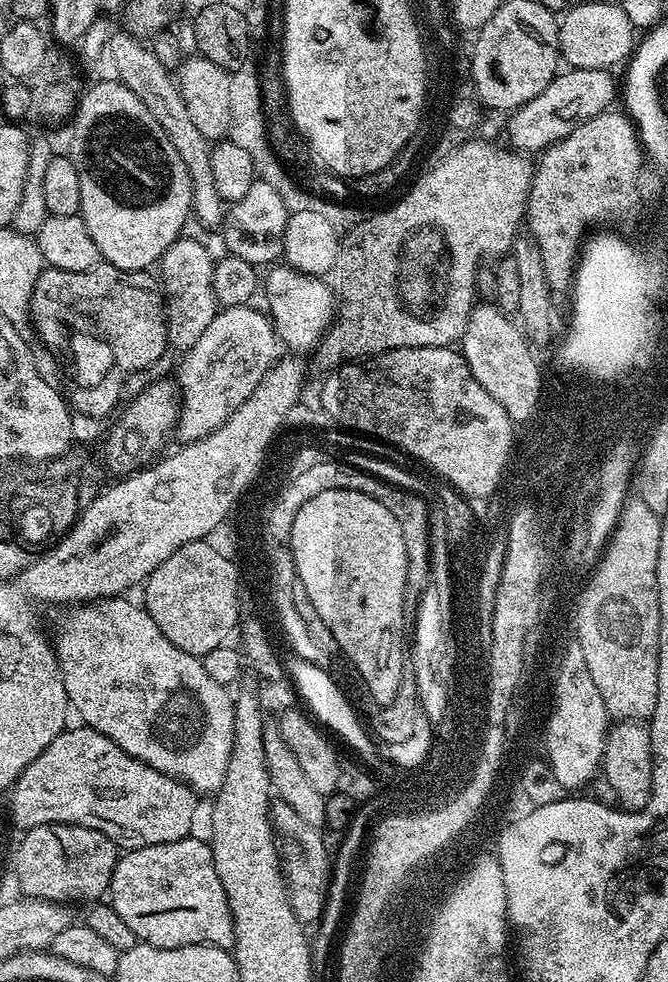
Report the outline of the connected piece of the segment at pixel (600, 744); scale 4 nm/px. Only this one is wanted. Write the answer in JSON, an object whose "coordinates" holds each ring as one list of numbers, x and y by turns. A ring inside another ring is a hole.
{"coordinates":[[572,650,571,655,568,656,566,661,563,661,560,665,560,670,556,675,556,691,553,698,550,700,550,711,547,713,546,727,548,729,544,732,544,744,548,747,548,753,546,753,546,759,549,767,551,768,551,776,553,781,558,785,561,784,564,788,584,788,592,779,597,779,598,773,602,768,602,761,604,759,604,739,608,736,608,730,610,727,610,717,606,706,602,702,602,694,598,694,598,686,594,686,594,678,590,678,590,670,586,667,586,658,582,658,578,651]]}

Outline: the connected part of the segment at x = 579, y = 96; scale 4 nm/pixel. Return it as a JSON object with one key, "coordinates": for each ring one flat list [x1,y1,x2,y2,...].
{"coordinates":[[580,69,561,71,530,102,526,102,511,113,508,125,512,127,506,140,513,149,524,154,539,154,550,144,565,140,583,120,594,118,599,112,613,107,612,99,617,99,618,84,612,81,612,72,605,69]]}

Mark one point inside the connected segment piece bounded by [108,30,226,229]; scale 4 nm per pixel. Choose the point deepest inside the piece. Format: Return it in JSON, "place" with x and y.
{"place":[142,72]}

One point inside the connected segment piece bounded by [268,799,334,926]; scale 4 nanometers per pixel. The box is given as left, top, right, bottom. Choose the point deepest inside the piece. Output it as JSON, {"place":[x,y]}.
{"place":[308,871]}

